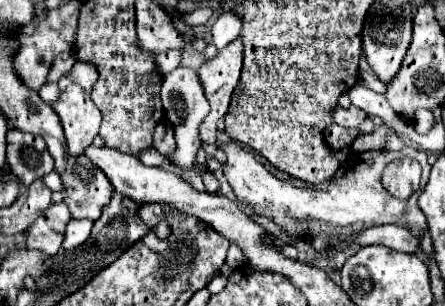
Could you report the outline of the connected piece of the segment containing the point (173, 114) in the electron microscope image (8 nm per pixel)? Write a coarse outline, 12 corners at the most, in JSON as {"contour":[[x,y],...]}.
{"contour":[[198,72],[164,74],[160,98],[178,148],[170,160],[190,168],[210,112]]}

